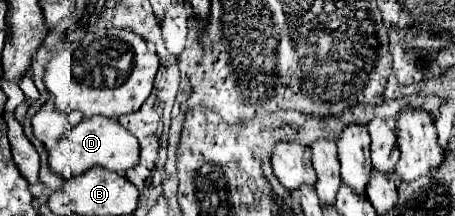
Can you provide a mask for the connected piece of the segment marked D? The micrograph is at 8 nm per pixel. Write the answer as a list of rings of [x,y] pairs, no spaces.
[[[92,116],[92,118],[84,118],[78,126],[68,130],[64,138],[60,138],[58,146],[50,150],[48,164],[56,174],[64,178],[72,178],[72,176],[80,176],[92,166],[102,166],[106,170],[126,174],[126,170],[134,168],[138,160],[140,160],[140,144],[136,136],[132,136],[118,120],[106,116]]]

